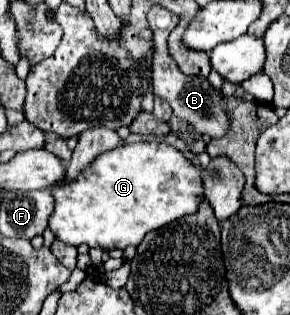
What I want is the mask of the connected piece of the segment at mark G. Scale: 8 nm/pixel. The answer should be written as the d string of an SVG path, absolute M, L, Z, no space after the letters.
M153 141L153 143L119 145L117 149L99 155L95 163L87 167L83 175L79 175L79 179L53 191L55 209L49 217L49 229L55 233L55 237L59 237L63 243L69 245L87 243L89 247L99 247L103 250L125 249L129 245L137 247L149 231L165 227L167 223L173 223L175 219L191 215L199 209L199 203L205 199L203 195L205 187L201 175L203 167L193 165L179 149L175 149L169 143Z

